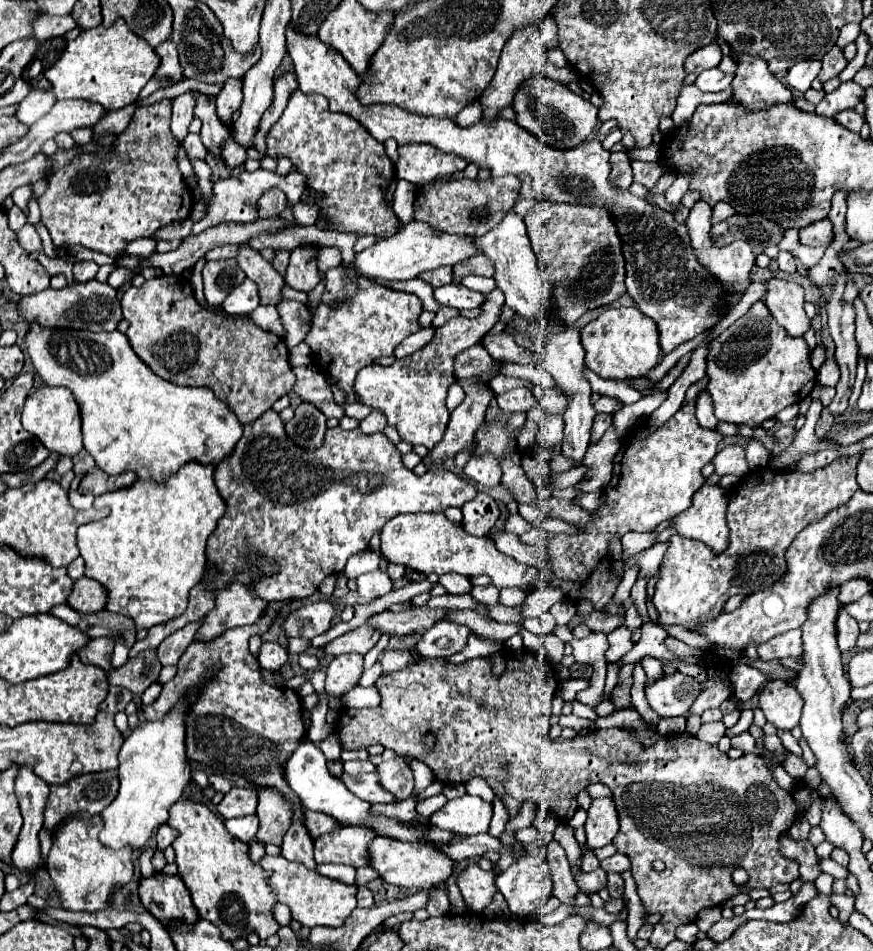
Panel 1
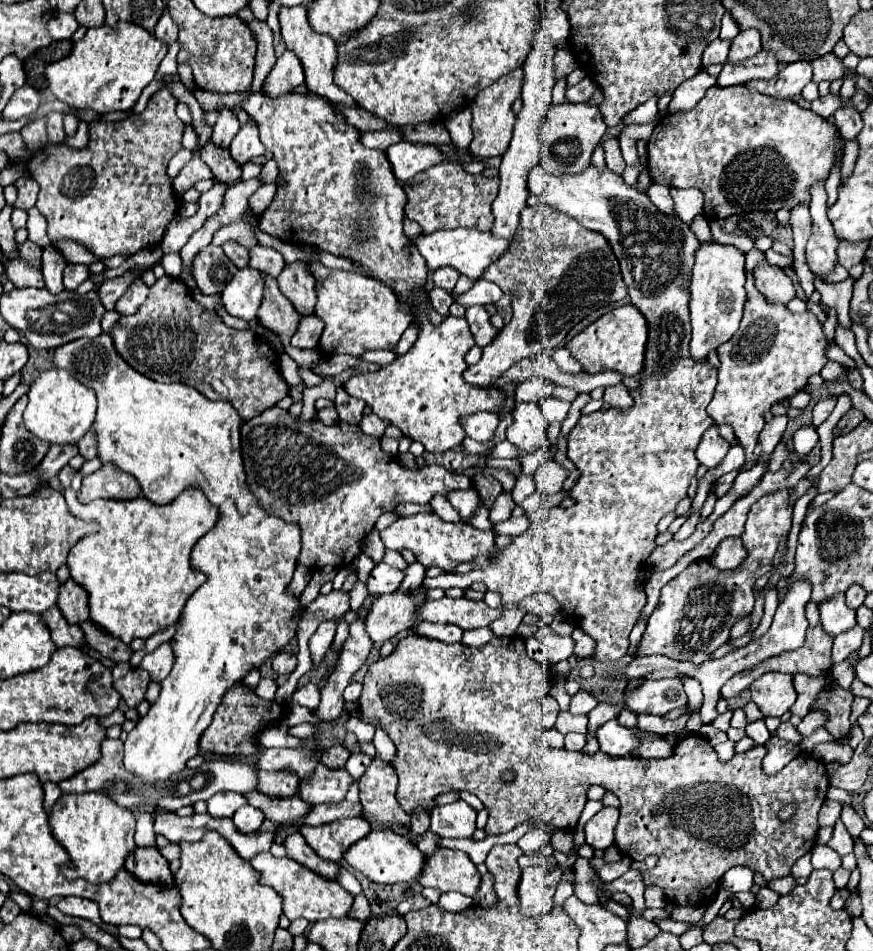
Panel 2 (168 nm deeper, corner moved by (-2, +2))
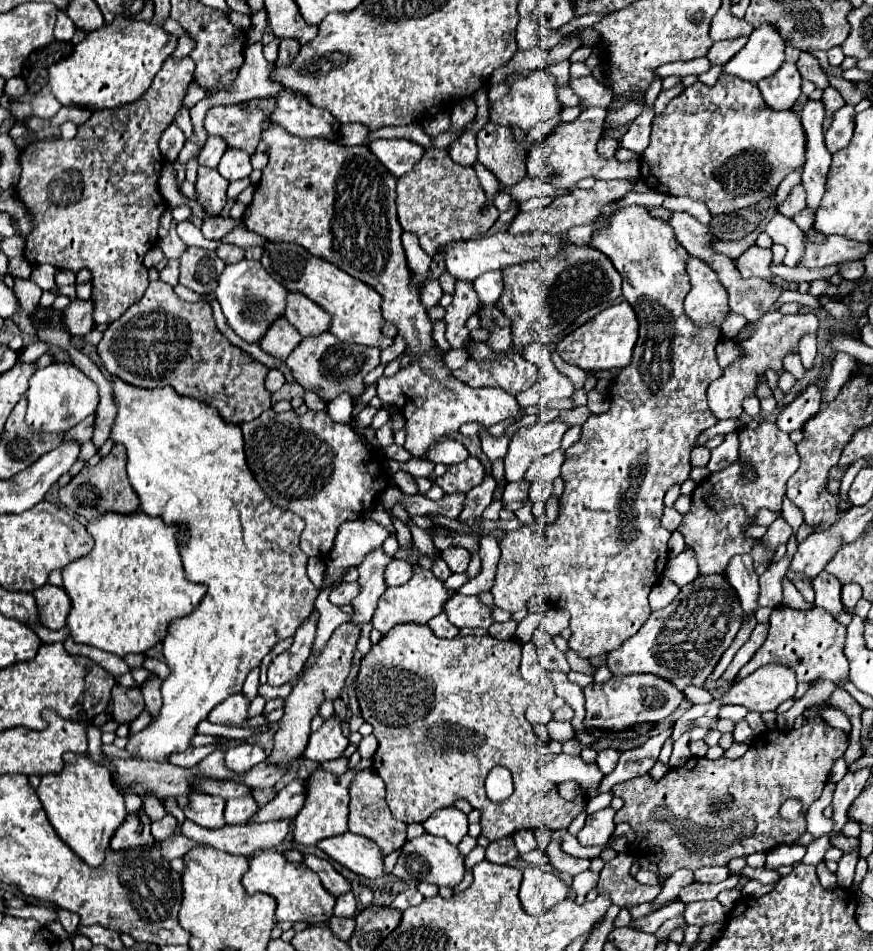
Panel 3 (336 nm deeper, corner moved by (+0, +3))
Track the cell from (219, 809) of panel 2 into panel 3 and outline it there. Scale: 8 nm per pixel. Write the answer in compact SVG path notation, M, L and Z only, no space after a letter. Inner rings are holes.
M195 792L189 796L189 804L185 808L185 818L195 820L197 824L201 824L205 828L221 828L221 826L225 826L223 804L225 804L225 800L219 796Z

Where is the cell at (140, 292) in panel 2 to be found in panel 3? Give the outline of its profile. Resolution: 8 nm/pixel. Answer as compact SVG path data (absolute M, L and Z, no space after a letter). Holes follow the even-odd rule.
M167 58L149 90L133 104L115 110L95 110L93 116L79 126L75 138L35 140L21 152L23 170L17 184L17 194L33 216L33 230L25 236L25 258L31 264L49 262L55 268L67 268L73 272L89 268L93 276L93 316L97 324L115 322L127 308L131 308L131 304L141 300L149 286L143 256L157 246L159 218L167 210L157 186L159 172L165 164L159 150L159 140L165 128L173 124L173 118L187 96L189 84L193 82L193 70L195 64L189 58Z

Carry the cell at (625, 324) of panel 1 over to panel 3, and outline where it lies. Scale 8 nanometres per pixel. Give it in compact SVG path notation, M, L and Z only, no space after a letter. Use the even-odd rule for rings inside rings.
M621 302L617 306L611 306L603 312L599 312L595 318L585 322L581 328L577 328L569 336L565 336L557 344L557 352L567 364L579 366L583 370L595 370L595 372L623 370L627 364L631 364L637 334L639 334L639 324L635 320L635 312L627 302Z

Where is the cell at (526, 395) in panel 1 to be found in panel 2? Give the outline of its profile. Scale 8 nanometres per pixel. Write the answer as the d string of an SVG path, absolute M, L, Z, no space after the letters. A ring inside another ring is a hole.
M517 403L513 407L513 425L507 429L507 439L517 447L517 461L541 447L549 447L547 421L537 403Z

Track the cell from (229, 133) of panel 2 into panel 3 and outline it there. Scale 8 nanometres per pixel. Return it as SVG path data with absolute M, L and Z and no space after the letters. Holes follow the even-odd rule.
M211 136L205 142L205 150L199 154L199 164L203 166L211 166L215 168L221 160L221 156L225 154L227 144L223 144L223 140L219 140L219 136Z

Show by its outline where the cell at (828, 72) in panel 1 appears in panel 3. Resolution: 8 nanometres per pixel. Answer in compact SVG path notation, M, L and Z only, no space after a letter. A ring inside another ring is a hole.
M803 52L803 54L799 56L799 60L797 60L797 66L799 66L801 76L803 76L805 80L811 80L817 88L821 88L821 90L823 90L823 88L827 88L827 86L829 86L829 78L827 78L825 70L821 68L819 60L817 60L813 54Z

